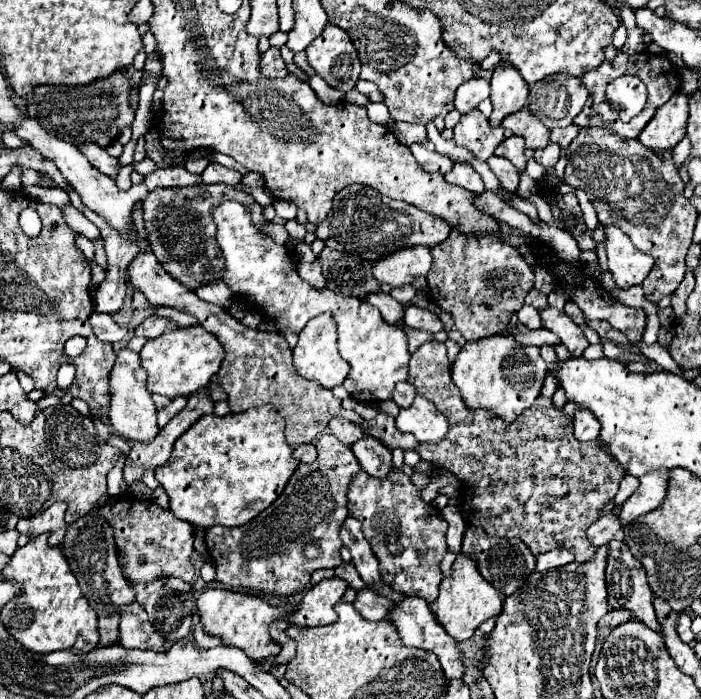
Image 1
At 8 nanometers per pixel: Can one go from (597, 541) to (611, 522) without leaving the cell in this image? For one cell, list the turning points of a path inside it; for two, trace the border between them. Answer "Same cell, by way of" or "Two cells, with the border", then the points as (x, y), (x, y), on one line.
Same cell, by way of (607, 533)

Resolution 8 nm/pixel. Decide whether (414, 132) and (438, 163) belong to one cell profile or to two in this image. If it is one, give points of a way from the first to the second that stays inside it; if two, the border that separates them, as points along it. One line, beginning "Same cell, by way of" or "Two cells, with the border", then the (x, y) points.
Two cells, with the border (410, 148), (411, 145), (418, 144), (423, 145), (423, 147), (425, 147), (425, 149), (428, 149), (429, 151), (436, 151)

